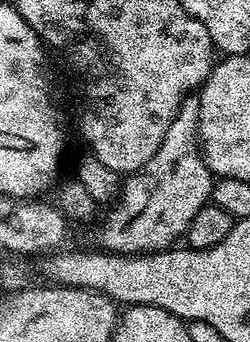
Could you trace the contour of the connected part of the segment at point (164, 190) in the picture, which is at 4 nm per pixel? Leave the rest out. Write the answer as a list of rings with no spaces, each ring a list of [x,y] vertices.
[[[192,96],[185,97],[166,132],[166,140],[162,140],[162,148],[158,148],[158,152],[146,160],[142,169],[123,179],[118,197],[105,209],[109,210],[100,222],[99,249],[110,254],[155,254],[158,250],[175,247],[179,243],[176,241],[179,238],[181,241],[187,235],[190,220],[198,216],[201,208],[209,205],[214,175],[212,169],[204,163],[204,155],[200,152],[199,111],[199,101]]]

